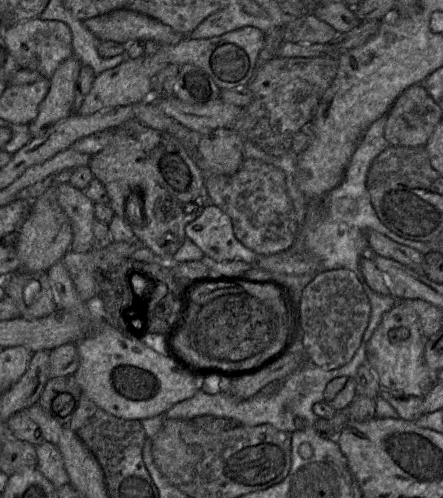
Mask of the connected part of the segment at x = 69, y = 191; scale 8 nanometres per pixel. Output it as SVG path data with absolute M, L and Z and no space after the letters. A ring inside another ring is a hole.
M69 182L61 183L57 185L57 199L67 214L72 227L72 242L70 250L77 253L86 253L93 248L93 223L95 220L94 216L94 202L90 200L84 190L73 187Z

